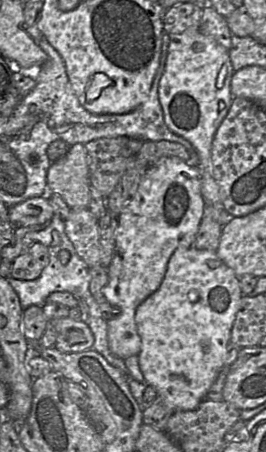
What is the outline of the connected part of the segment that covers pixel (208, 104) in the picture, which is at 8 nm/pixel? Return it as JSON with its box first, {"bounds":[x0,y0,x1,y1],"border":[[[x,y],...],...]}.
{"bounds":[158,28,235,204],"border":[[[188,28],[179,34],[169,34],[168,55],[165,71],[158,86],[158,96],[164,115],[164,122],[173,133],[188,140],[199,157],[201,175],[201,193],[206,203],[220,204],[219,187],[213,177],[212,142],[220,124],[229,112],[232,104],[231,81],[235,71],[229,57],[229,51],[213,37],[204,35],[199,28]]]}

